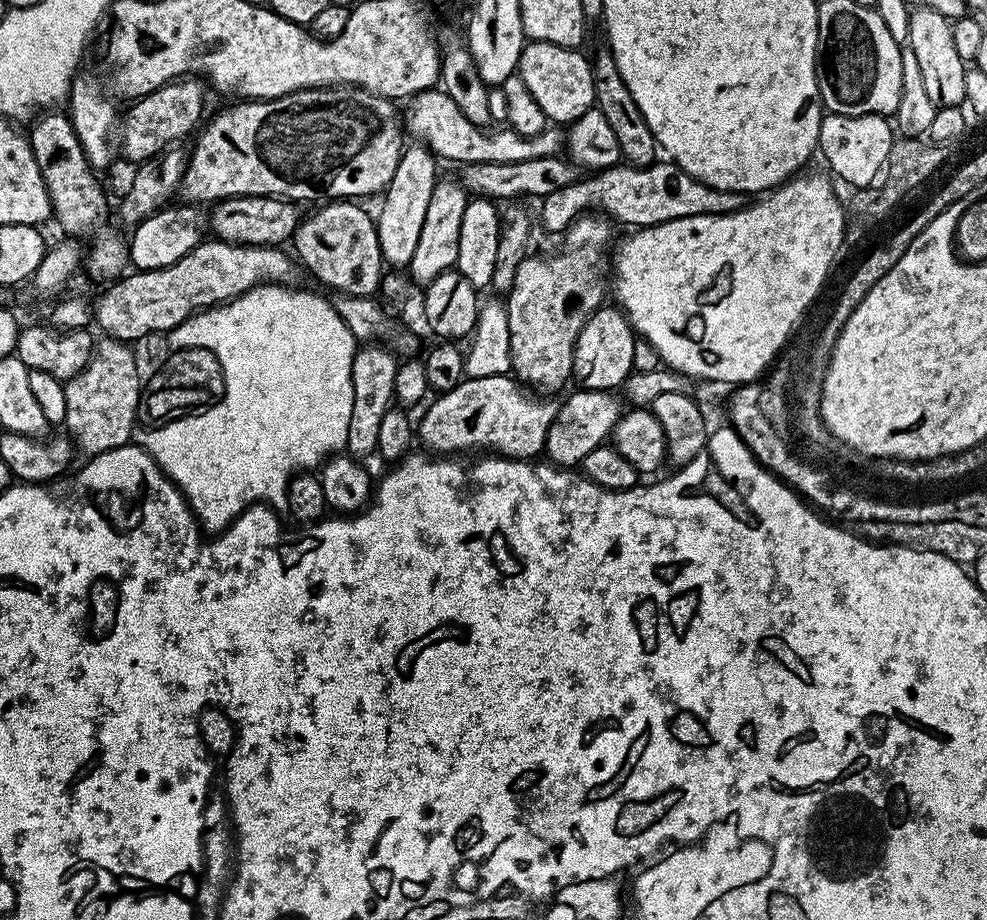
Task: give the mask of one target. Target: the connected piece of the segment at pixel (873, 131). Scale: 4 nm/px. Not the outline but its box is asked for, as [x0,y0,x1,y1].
[819,112,893,189]

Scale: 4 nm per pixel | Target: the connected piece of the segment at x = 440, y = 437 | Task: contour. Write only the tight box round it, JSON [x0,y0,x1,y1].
[418,375,558,461]

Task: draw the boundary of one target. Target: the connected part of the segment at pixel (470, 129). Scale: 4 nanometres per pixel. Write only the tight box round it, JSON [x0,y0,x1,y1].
[402,90,566,165]

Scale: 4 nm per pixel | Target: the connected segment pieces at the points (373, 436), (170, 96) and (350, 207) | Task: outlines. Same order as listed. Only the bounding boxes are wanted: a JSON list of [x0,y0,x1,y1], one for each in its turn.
[[345,344,399,458],[118,78,205,162],[294,198,386,297]]

